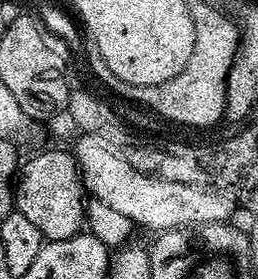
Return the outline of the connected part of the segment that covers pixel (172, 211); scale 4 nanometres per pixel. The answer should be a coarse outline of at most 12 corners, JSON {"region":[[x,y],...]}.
{"region":[[93,132],[74,155],[91,199],[144,228],[222,224],[234,204],[140,172]]}

